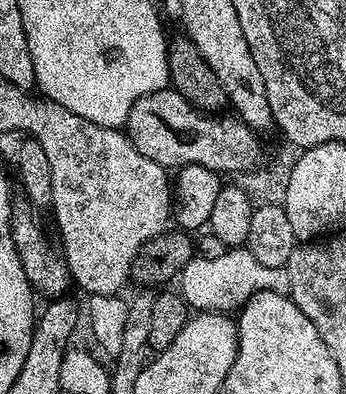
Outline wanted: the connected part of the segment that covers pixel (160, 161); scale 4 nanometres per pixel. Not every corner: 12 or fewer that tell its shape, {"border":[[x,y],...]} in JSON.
{"border":[[174,89],[138,97],[126,134],[165,169],[247,173],[261,136]]}

